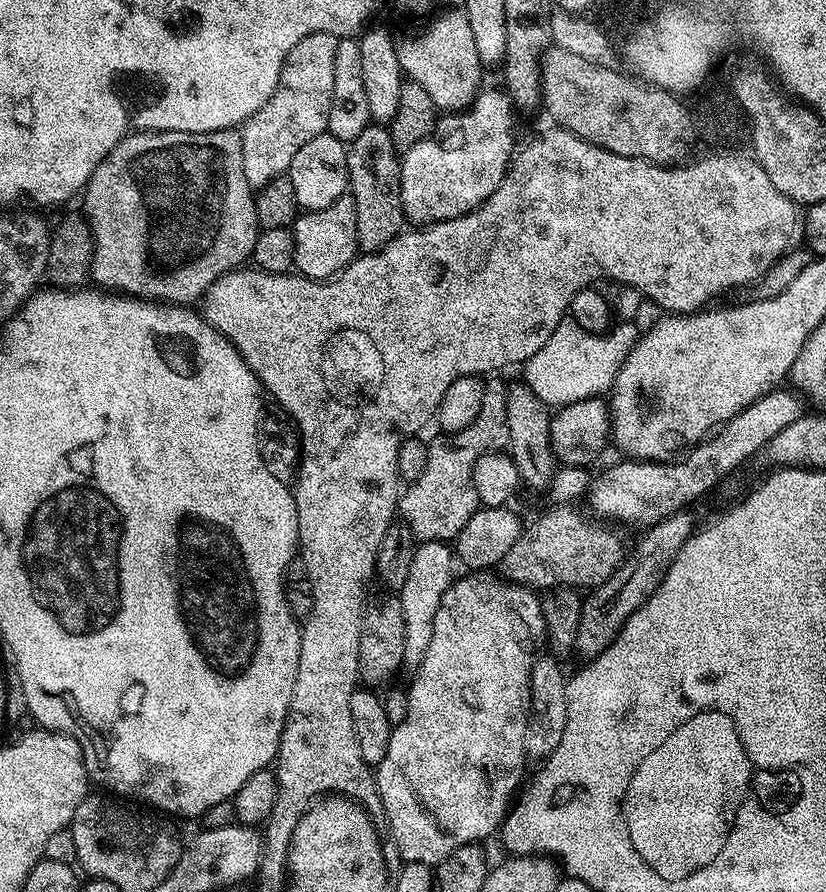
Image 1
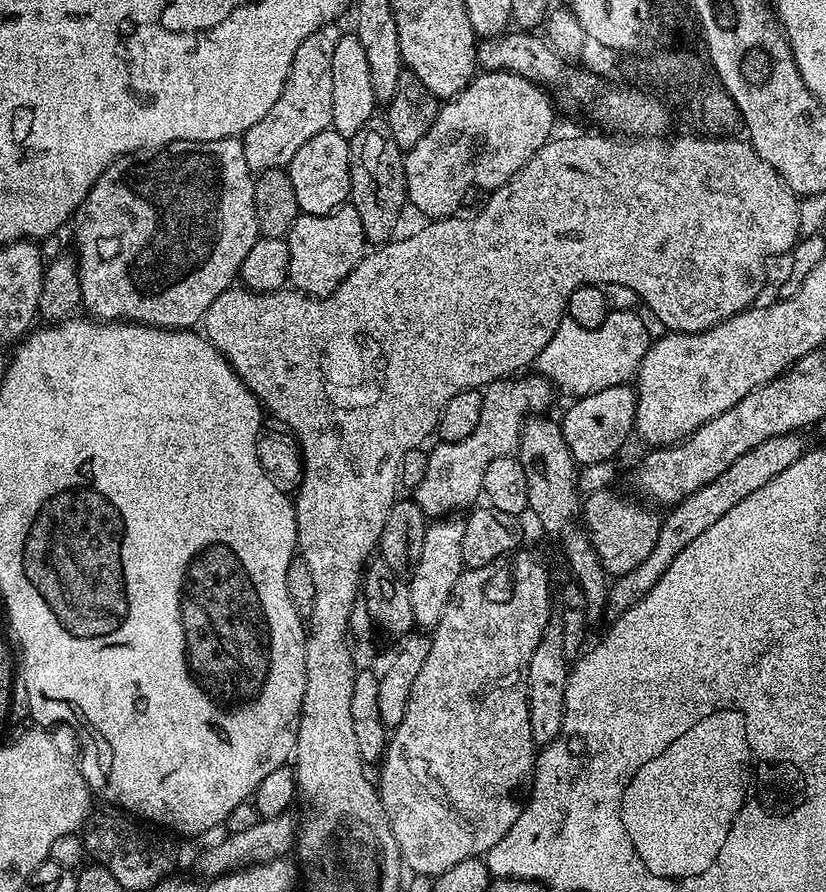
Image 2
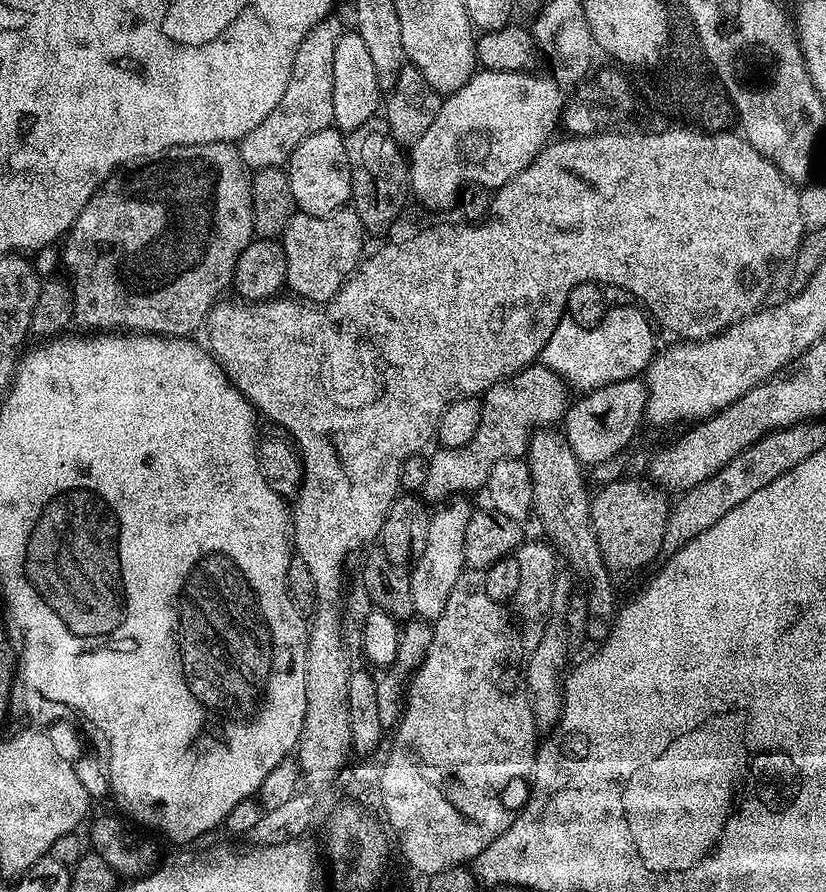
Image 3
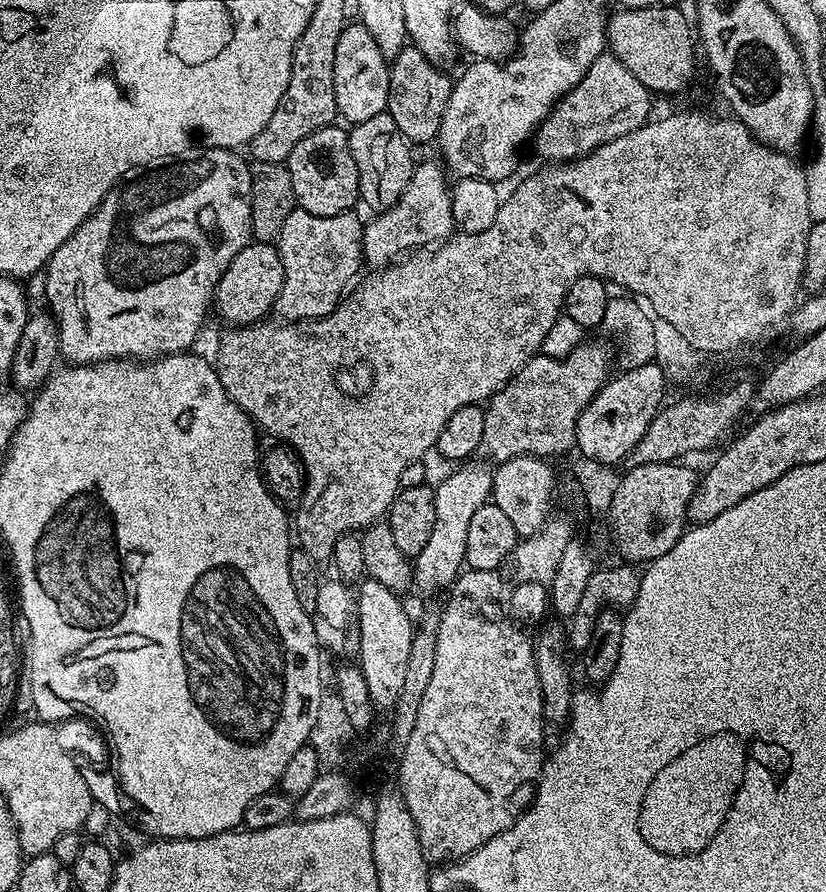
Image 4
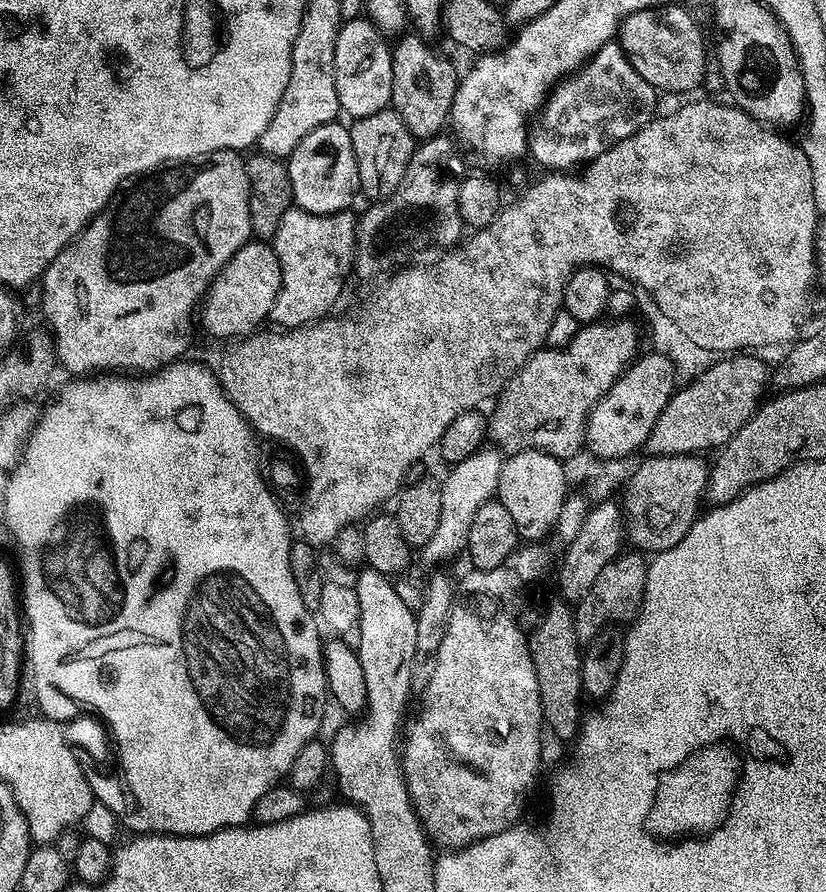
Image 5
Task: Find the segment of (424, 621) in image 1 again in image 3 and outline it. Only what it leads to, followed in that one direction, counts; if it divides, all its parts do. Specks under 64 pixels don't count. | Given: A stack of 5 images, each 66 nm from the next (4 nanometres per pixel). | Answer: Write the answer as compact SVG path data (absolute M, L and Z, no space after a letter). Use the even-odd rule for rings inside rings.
M452 494L431 509L425 549L410 568L412 611L417 617L429 622L437 620L442 610L446 610L446 598L450 598L450 590L454 590L454 582L458 582L458 578L466 570L464 531L474 511L474 505L467 499L470 500L467 495Z

